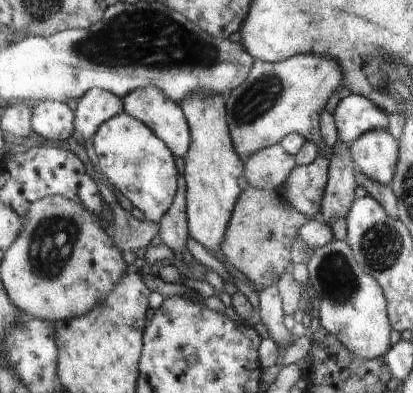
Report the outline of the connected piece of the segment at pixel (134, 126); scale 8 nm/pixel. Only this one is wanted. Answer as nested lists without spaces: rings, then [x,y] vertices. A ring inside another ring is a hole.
[[[124,112],[103,122],[93,139],[100,172],[136,209],[142,210],[144,221],[158,225],[162,216],[172,206],[178,180],[174,158],[167,143],[150,127]]]

